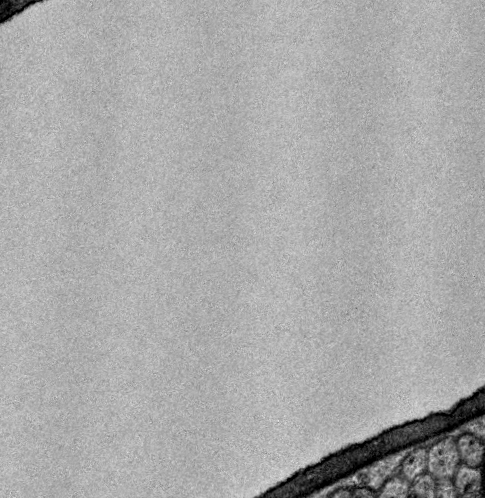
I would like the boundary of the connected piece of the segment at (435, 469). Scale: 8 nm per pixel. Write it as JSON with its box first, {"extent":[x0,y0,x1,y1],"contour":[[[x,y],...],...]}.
{"extent":[427,438,462,480],"contour":[[[445,438],[428,449],[427,472],[437,480],[453,480],[462,463],[455,438]]]}

